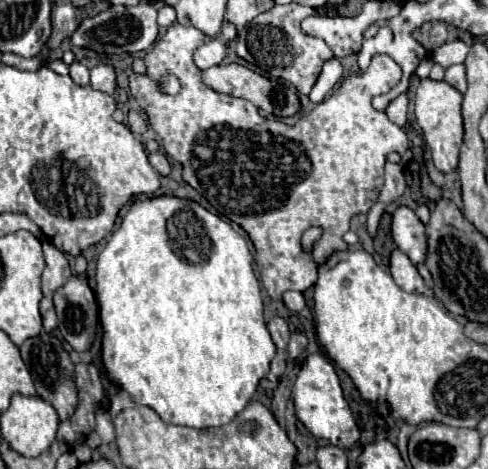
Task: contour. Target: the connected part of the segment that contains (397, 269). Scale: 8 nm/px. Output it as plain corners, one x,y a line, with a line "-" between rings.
394,250
390,254
390,274
394,278
394,282
404,290
404,292
418,292
424,294
426,286
424,280
420,278
418,270
414,268
414,264
410,262
410,258
406,254
402,254
400,250

